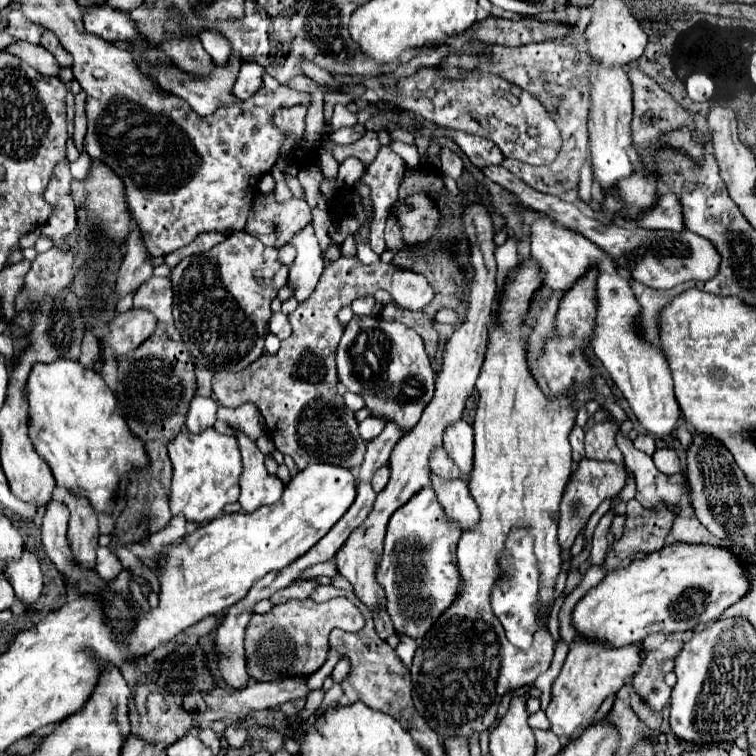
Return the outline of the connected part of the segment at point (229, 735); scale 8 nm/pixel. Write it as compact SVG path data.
M231 725L225 729L224 735L227 742L233 747L242 747L248 739L248 731L242 726Z

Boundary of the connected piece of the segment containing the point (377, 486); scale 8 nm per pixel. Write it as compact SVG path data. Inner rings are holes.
M385 465L385 467L381 467L381 469L373 475L373 479L371 479L371 487L373 487L373 491L375 491L375 493L383 491L383 487L387 485L387 481L389 481L389 467Z

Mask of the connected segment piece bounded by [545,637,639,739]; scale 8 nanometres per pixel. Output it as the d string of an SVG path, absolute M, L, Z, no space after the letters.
M575 637L569 655L565 659L565 665L559 673L559 677L553 681L551 687L551 701L545 709L549 719L549 729L561 737L571 739L577 735L577 731L585 725L589 725L605 697L611 693L617 693L627 677L633 677L635 671L639 671L639 647L621 647L621 649L609 649L599 643L585 641L583 637Z

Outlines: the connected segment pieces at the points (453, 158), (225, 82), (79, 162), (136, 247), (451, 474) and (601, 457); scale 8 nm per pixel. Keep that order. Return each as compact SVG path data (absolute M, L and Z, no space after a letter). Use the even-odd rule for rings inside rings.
M441 149L441 173L451 179L459 179L463 171L463 161L451 149Z
M233 51L229 55L229 65L217 67L209 77L191 79L191 75L183 71L167 71L167 75L163 75L163 83L167 83L167 87L171 87L177 97L185 99L195 113L213 115L219 105L237 101L237 97L233 95L233 83L239 65L239 55L235 55Z
M83 149L82 153L78 159L70 163L70 172L73 178L77 180L83 180L89 172L89 167L91 164L91 158Z
M133 229L133 233L127 239L127 253L121 261L119 273L117 273L117 297L125 297L129 293L135 293L151 275L153 275L153 265L145 261L147 249L139 241L141 231Z
M437 447L435 453L431 455L429 469L433 475L441 479L459 479L459 471L455 471L455 465L451 463L451 459L447 459L447 453L443 451L443 447Z
M603 421L603 423L595 423L585 437L585 453L587 459L595 459L595 461L611 461L619 467L623 467L623 455L615 443L615 435L617 435L619 427L613 421Z

